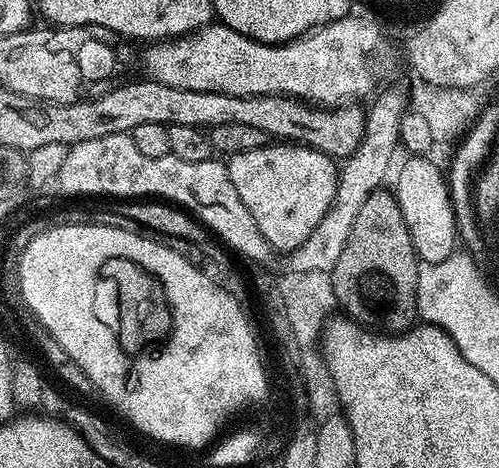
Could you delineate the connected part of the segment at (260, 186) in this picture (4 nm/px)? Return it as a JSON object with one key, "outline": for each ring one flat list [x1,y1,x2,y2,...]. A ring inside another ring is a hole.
{"outline":[[269,143,254,151,242,151,227,158,230,183,238,191,238,199,246,203,246,211,254,215,258,231,273,250,297,249,322,223,326,211,336,198,338,165,333,158,317,149,299,143]]}

